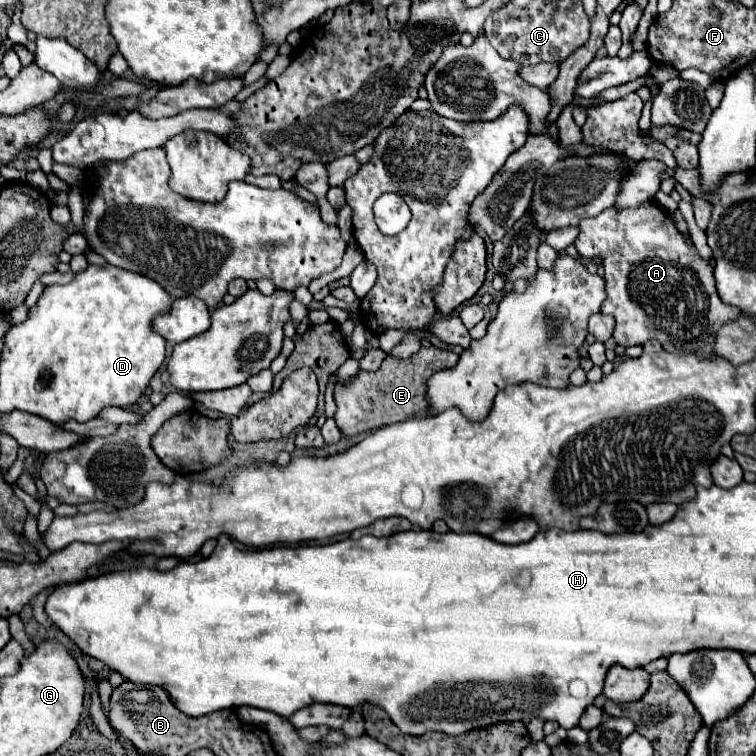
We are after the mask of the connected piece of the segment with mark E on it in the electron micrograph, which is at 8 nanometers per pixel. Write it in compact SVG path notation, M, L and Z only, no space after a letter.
M436 346L420 348L408 360L386 356L380 370L358 372L352 378L352 382L336 386L336 390L334 390L334 400L336 400L334 422L338 424L338 428L344 436L356 436L360 432L366 432L366 430L372 430L378 426L402 422L412 416L422 416L422 414L426 414L426 408L428 408L428 402L424 398L428 378L442 368L456 366L456 362L458 362L458 356L454 352L442 350Z

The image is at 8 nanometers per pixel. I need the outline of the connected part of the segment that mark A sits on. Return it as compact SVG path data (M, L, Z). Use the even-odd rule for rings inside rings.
M654 202L642 204L636 210L614 212L606 208L594 218L586 218L580 224L580 234L574 242L576 250L584 258L602 256L604 280L606 280L606 300L602 304L602 314L612 314L616 318L614 340L628 348L634 344L644 344L648 340L658 340L666 352L674 354L694 354L698 358L714 358L714 340L720 330L720 322L728 324L740 316L740 310L724 304L718 298L712 266L702 260L694 246L676 230L672 218L660 210Z

